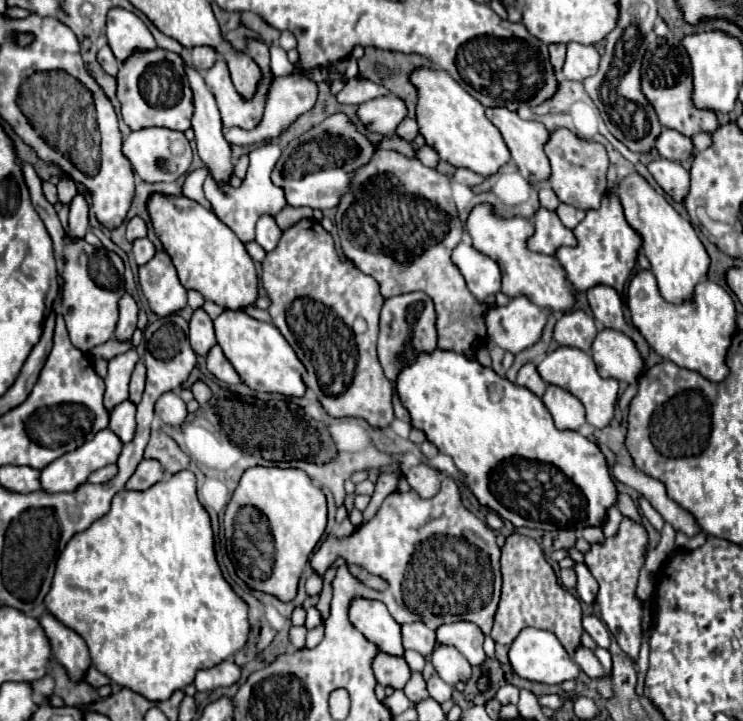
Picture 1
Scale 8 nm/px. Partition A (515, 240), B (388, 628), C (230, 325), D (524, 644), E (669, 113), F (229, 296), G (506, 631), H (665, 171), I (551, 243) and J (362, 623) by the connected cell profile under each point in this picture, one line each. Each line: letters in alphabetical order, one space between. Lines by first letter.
A
B J
C
D
E
F
G
H
I

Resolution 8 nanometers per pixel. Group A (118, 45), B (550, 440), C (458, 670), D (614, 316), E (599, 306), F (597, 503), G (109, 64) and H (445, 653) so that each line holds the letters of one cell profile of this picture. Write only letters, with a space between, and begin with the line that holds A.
A
B F
C H
D E
G

